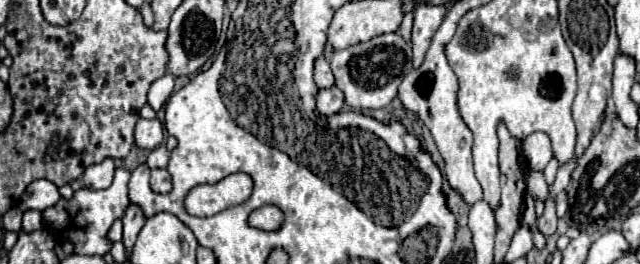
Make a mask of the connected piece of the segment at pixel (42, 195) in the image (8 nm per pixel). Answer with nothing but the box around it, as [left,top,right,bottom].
[19,180,59,212]

